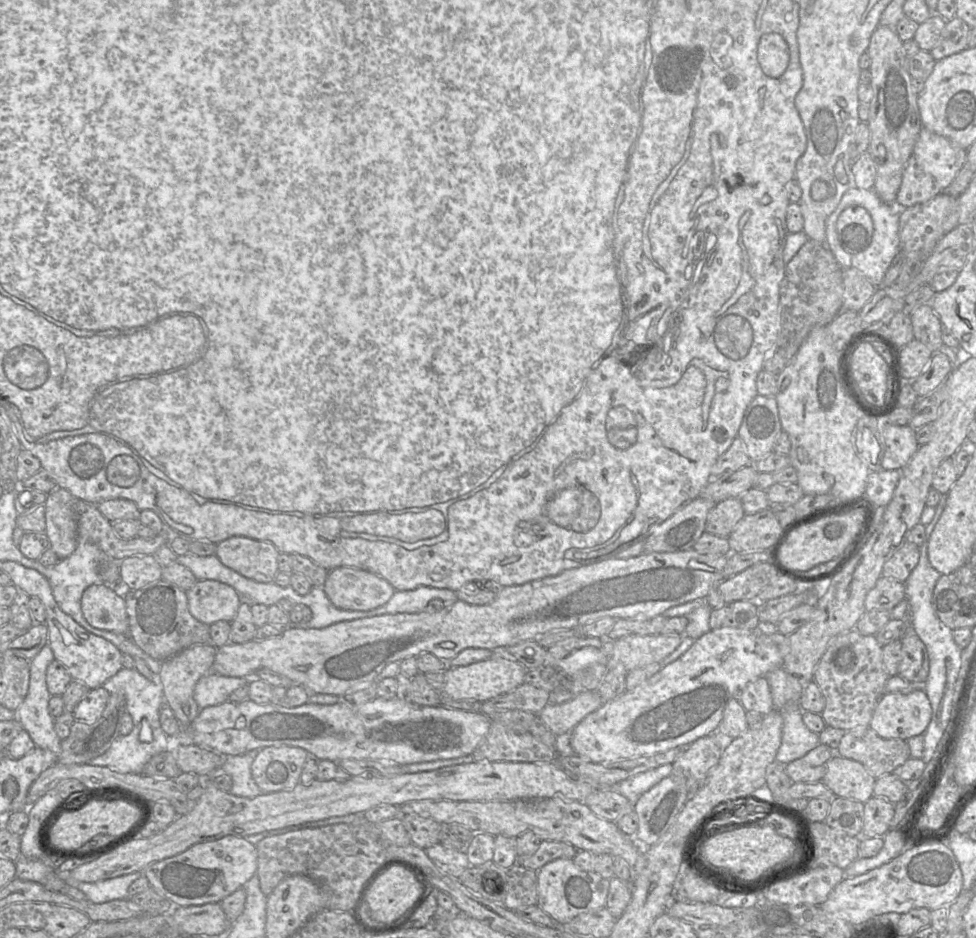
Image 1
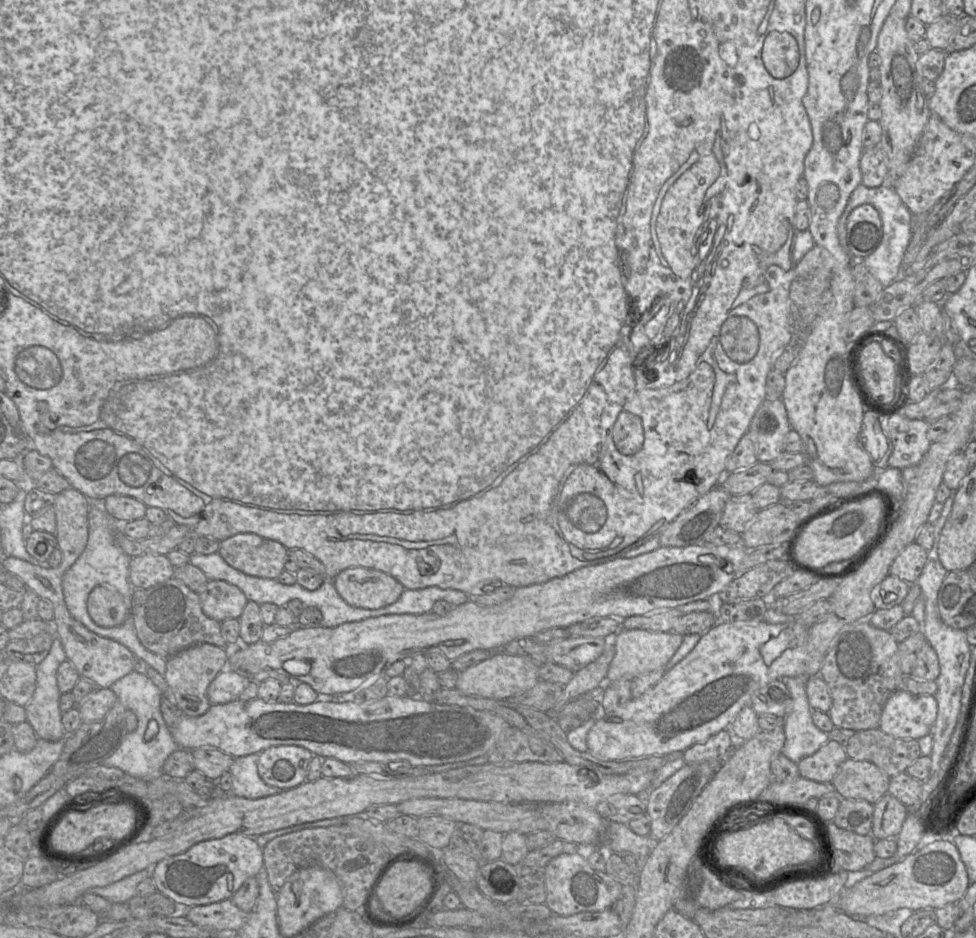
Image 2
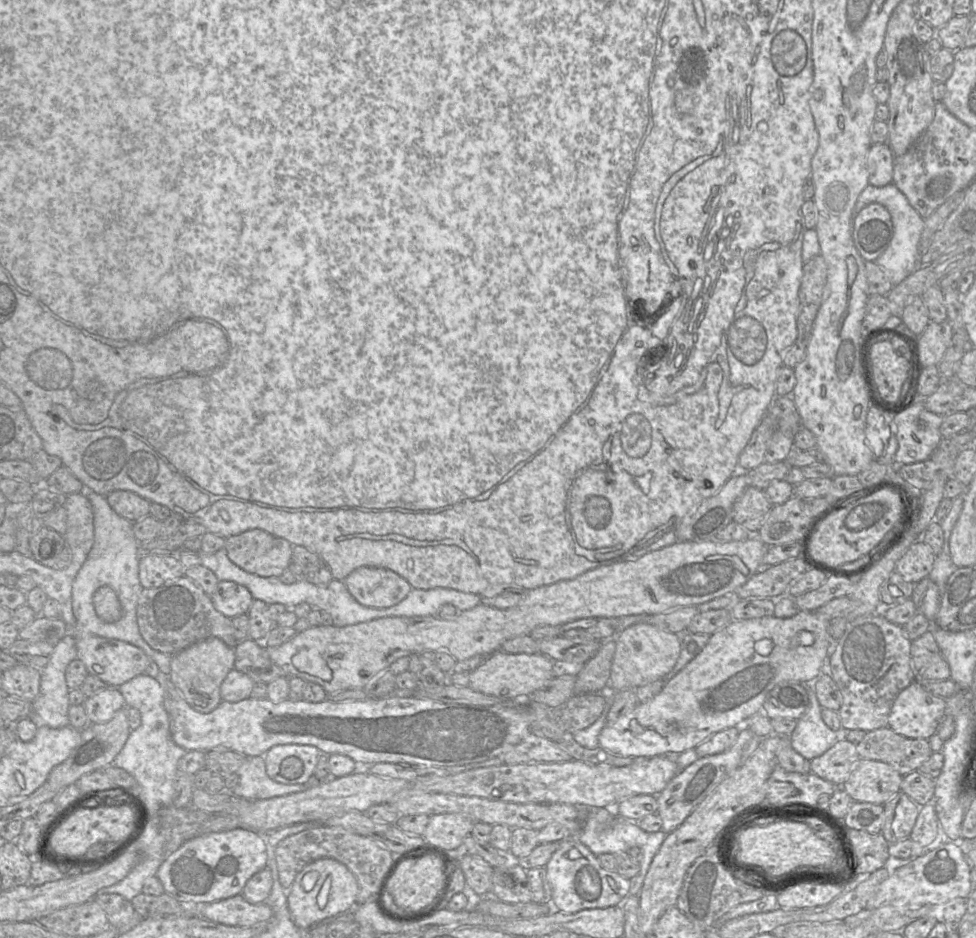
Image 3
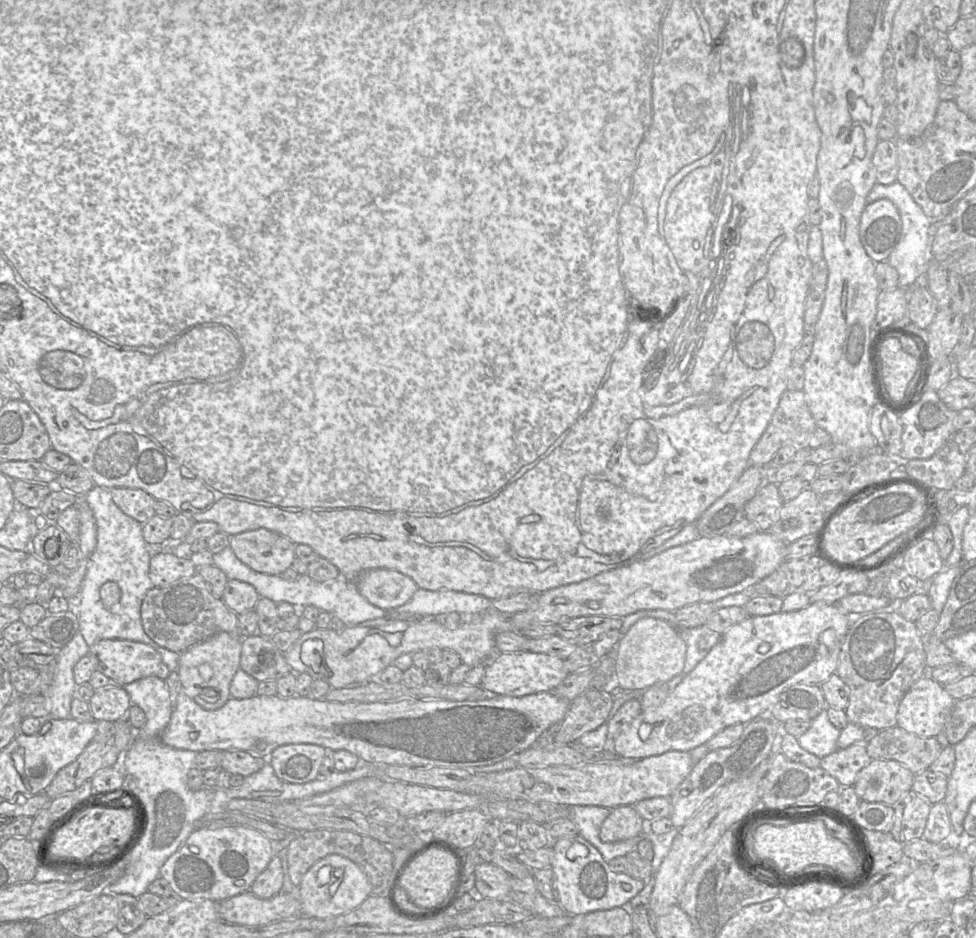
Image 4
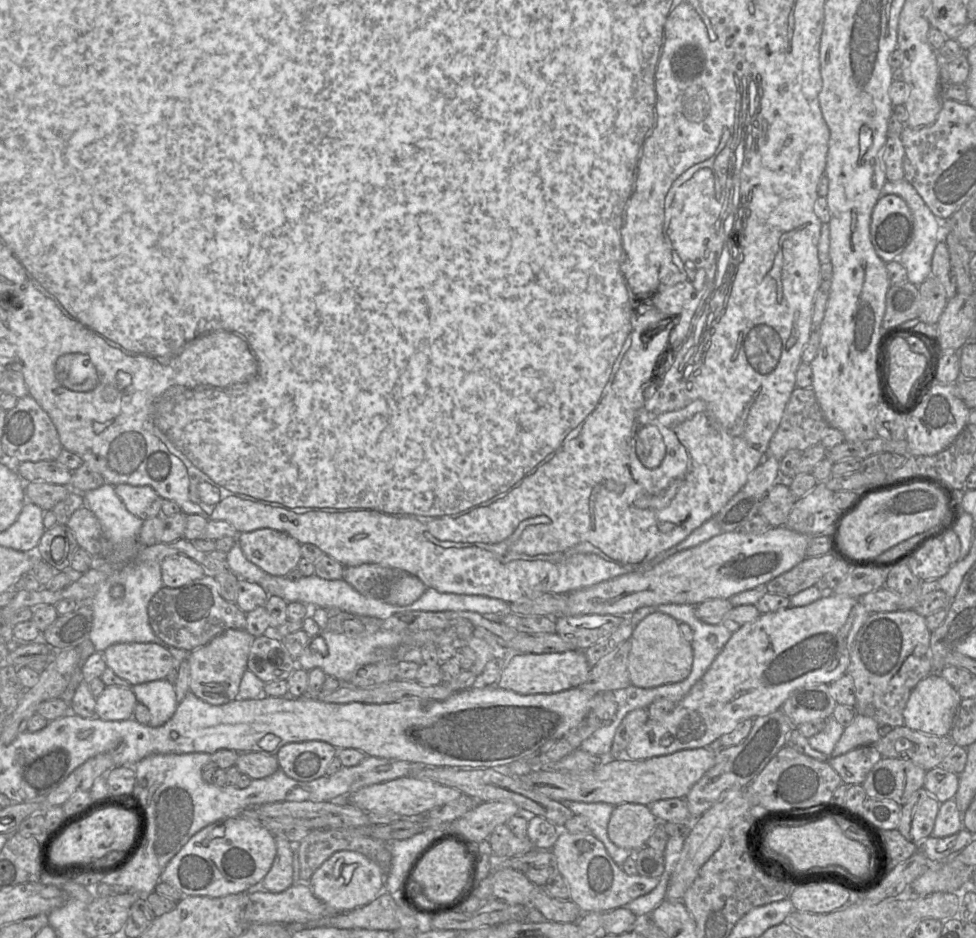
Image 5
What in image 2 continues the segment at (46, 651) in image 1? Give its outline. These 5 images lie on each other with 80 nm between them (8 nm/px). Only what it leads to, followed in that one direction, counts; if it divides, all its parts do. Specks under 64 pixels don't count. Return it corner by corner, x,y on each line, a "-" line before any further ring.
54,637
48,655
36,665
36,688
24,709
26,721
39,739
55,742
64,740
67,736
61,720
63,714
59,708
61,692
56,678
58,667
66,660
60,639

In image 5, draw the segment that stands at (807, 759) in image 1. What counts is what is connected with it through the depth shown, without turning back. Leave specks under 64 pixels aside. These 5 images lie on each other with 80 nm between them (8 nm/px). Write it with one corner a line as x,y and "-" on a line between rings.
861,746
837,757
828,757
828,763
847,785
862,784
872,767
883,757
874,746

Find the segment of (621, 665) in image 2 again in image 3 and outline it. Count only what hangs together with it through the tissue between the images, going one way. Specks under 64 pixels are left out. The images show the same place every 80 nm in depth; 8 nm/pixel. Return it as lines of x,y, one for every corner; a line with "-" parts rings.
643,622
635,623
620,631
614,640
616,650
608,685
614,691
636,689
661,679
676,664
682,647
680,634
668,632

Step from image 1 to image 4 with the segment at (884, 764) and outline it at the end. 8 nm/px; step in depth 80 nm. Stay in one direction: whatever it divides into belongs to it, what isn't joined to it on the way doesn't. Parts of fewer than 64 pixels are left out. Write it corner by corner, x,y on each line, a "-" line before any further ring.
899,726
879,730
876,736
866,742
866,750
871,759
895,760
914,774
928,769
943,747
944,740
939,737
921,737
907,732

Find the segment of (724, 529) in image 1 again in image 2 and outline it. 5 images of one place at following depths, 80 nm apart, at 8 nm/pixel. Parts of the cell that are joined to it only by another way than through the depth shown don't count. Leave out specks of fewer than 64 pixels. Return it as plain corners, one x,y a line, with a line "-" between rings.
750,493
731,496
725,504
720,526
741,534
753,521
758,511

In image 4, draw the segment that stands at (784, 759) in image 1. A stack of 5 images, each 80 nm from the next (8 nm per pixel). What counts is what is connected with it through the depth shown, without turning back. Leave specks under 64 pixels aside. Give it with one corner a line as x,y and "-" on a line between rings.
826,710
810,721
809,729
797,738
798,743
807,752
823,758
837,749
841,729
829,721

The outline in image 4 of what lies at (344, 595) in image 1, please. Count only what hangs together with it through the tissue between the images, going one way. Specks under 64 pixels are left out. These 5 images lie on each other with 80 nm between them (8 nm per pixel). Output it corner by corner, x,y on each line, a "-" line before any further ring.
390,569
364,571
354,582
365,599
386,611
406,604
419,589
412,578

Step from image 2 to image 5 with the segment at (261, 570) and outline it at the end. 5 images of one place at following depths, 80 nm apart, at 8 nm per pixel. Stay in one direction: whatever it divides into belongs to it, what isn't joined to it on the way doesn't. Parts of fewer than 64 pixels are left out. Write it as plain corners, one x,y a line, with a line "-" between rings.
270,528
239,533
236,537
245,557
264,572
285,576
298,567
301,544
292,536

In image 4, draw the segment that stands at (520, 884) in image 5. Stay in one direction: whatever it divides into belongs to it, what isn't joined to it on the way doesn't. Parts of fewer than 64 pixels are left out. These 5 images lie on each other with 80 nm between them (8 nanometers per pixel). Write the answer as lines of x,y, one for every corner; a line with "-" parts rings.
483,861
476,866
474,874
475,889
482,898
511,901
509,892
512,876
505,870

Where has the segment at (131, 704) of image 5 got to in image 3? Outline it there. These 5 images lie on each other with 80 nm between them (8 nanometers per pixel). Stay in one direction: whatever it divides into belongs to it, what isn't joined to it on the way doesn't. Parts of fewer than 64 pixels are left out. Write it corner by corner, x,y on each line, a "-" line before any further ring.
107,687
96,692
86,698
83,706
88,717
88,724
108,722
117,711
127,708
117,687

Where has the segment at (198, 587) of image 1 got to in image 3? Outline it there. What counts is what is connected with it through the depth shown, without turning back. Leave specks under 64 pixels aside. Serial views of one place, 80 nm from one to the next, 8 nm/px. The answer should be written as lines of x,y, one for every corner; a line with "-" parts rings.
219,581
210,598
215,609
231,619
246,614
254,600
245,586
233,581

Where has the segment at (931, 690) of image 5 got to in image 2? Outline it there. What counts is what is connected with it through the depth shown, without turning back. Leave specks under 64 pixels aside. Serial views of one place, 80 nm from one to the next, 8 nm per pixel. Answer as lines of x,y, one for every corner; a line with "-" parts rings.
896,690
883,707
879,728
896,738
918,740
930,733
937,713
933,695

